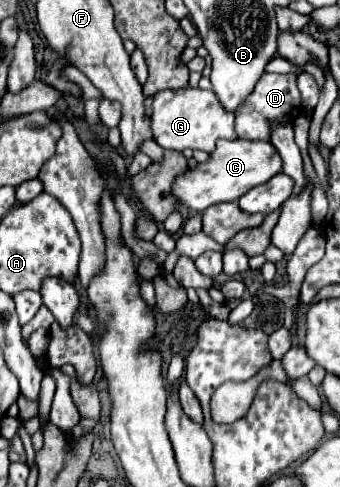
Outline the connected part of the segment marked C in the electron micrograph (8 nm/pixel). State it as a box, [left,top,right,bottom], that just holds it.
[175,140,281,212]

